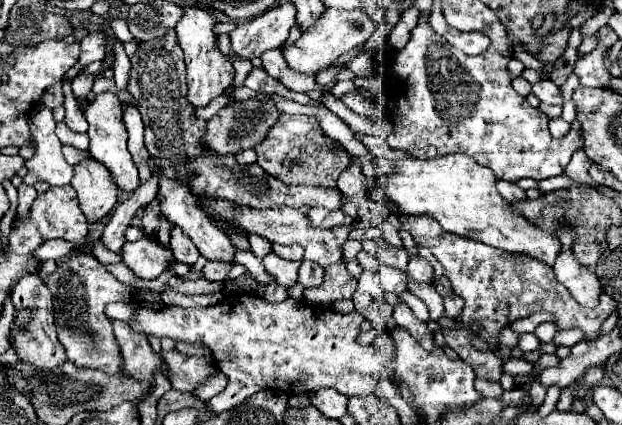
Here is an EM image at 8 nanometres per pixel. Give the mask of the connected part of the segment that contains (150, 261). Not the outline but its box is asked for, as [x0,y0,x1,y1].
[121,238,171,280]

